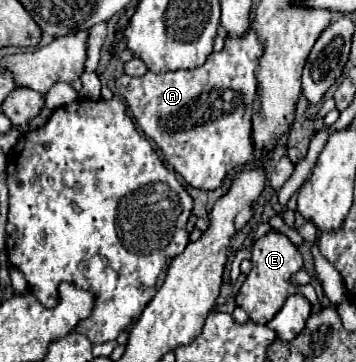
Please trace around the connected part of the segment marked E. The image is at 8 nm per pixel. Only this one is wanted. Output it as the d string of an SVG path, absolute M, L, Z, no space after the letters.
M270 232L262 238L258 238L252 246L252 270L250 274L246 276L244 284L240 286L238 294L236 294L236 304L240 308L244 308L250 316L252 322L256 324L266 324L274 318L274 314L284 306L286 298L292 294L292 292L300 292L304 294L310 302L318 302L318 296L314 292L312 286L294 286L290 282L290 276L302 268L302 254L298 252L298 248L290 242L288 236L280 234L280 232Z

